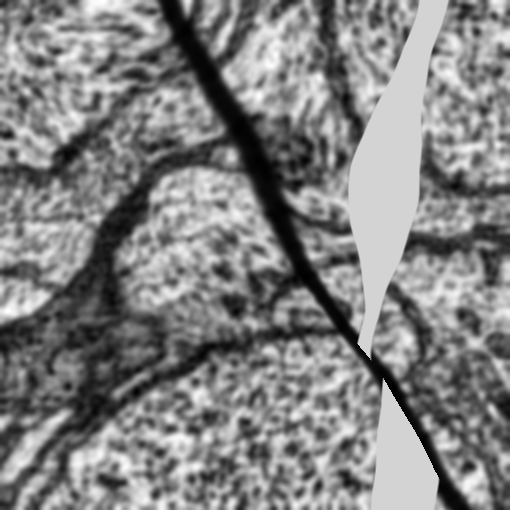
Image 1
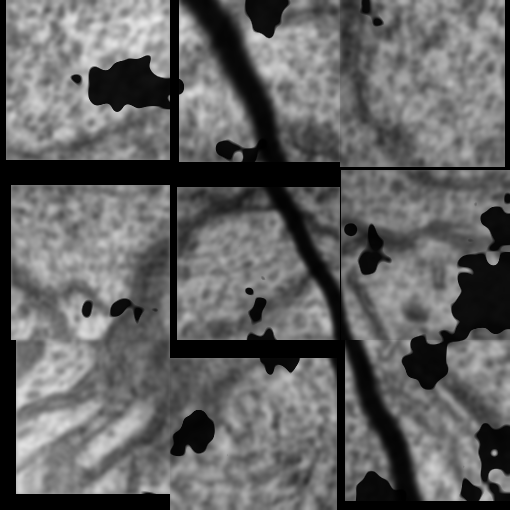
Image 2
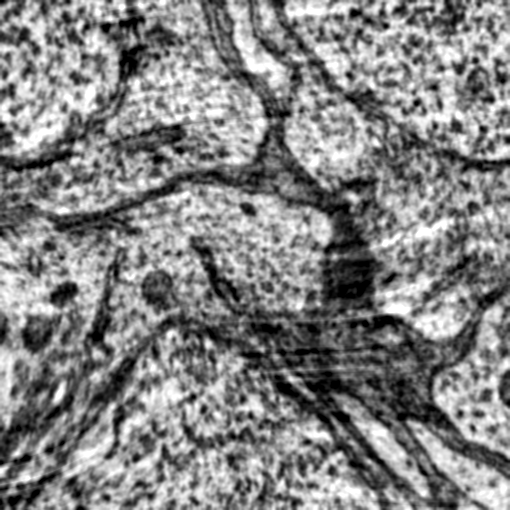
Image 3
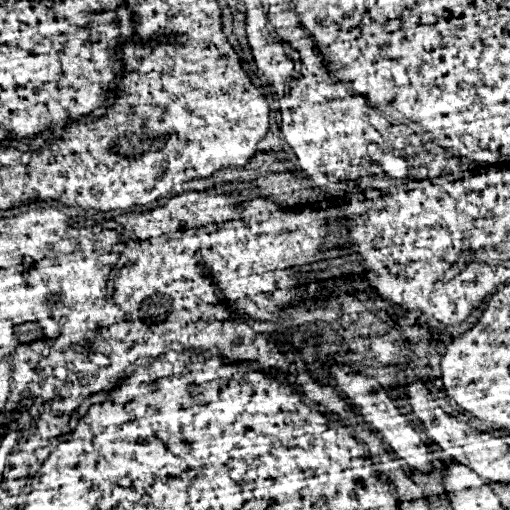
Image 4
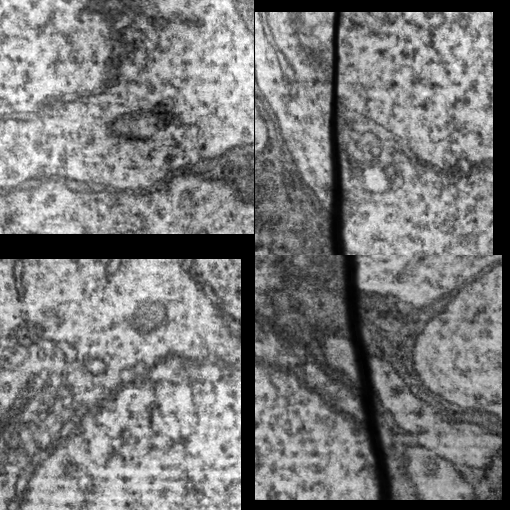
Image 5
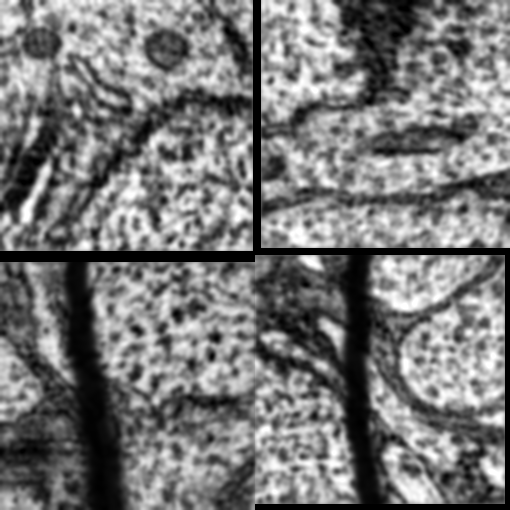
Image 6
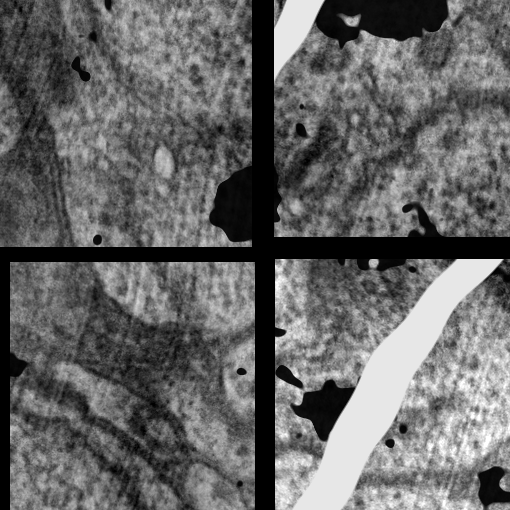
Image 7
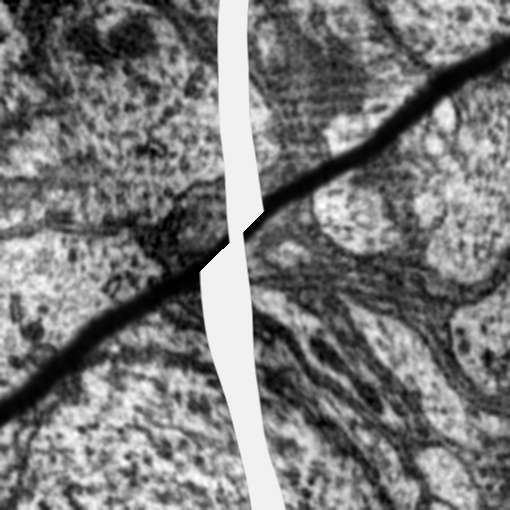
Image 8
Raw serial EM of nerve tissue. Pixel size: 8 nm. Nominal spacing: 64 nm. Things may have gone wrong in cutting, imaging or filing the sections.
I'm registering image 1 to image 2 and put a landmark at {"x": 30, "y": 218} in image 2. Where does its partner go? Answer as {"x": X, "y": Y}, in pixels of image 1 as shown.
{"x": 17, "y": 202}

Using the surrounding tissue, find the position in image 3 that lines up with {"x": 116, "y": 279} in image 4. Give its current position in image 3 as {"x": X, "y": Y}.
{"x": 117, "y": 267}

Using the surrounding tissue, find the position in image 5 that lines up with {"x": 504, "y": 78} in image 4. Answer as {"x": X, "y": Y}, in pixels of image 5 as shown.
{"x": 475, "y": 90}

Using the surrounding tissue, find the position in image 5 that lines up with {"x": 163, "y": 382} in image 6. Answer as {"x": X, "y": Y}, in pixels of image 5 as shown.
{"x": 433, "y": 134}

